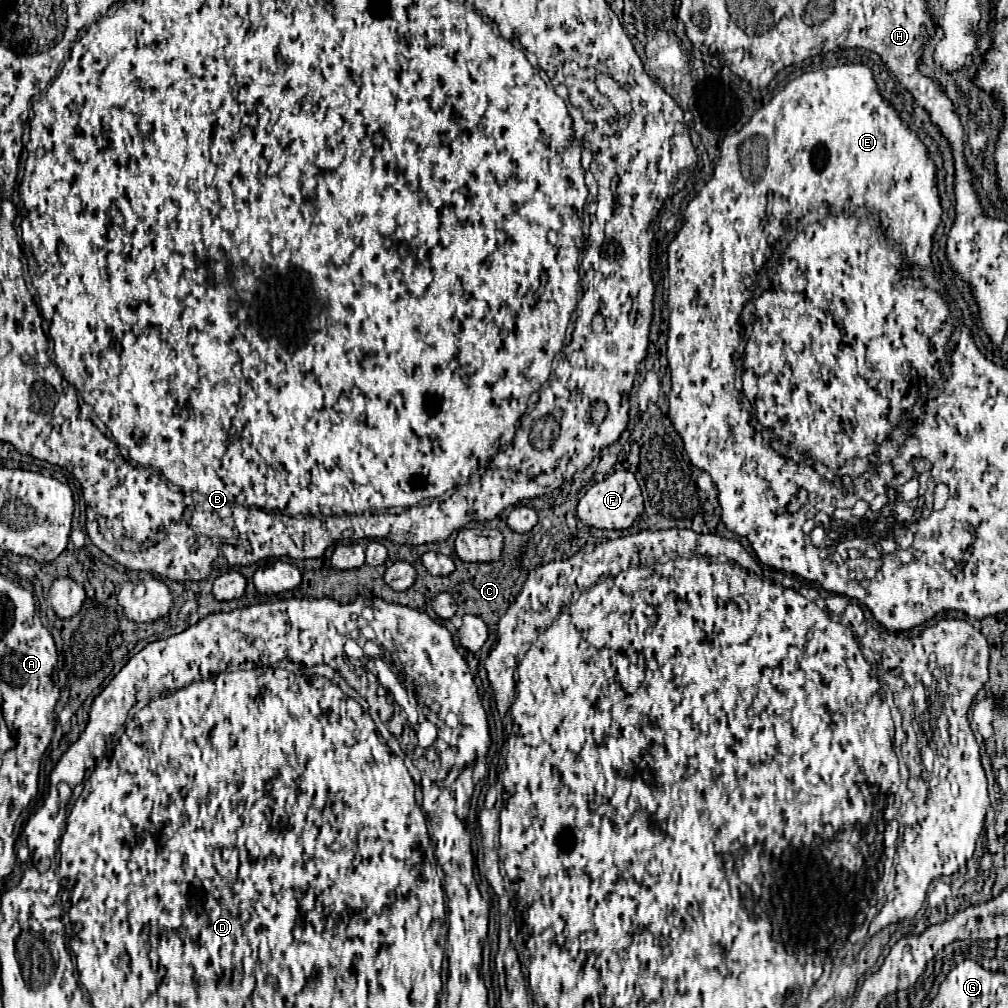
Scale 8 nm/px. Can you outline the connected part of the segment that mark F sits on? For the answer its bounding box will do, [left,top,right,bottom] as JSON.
[577,470,643,530]

